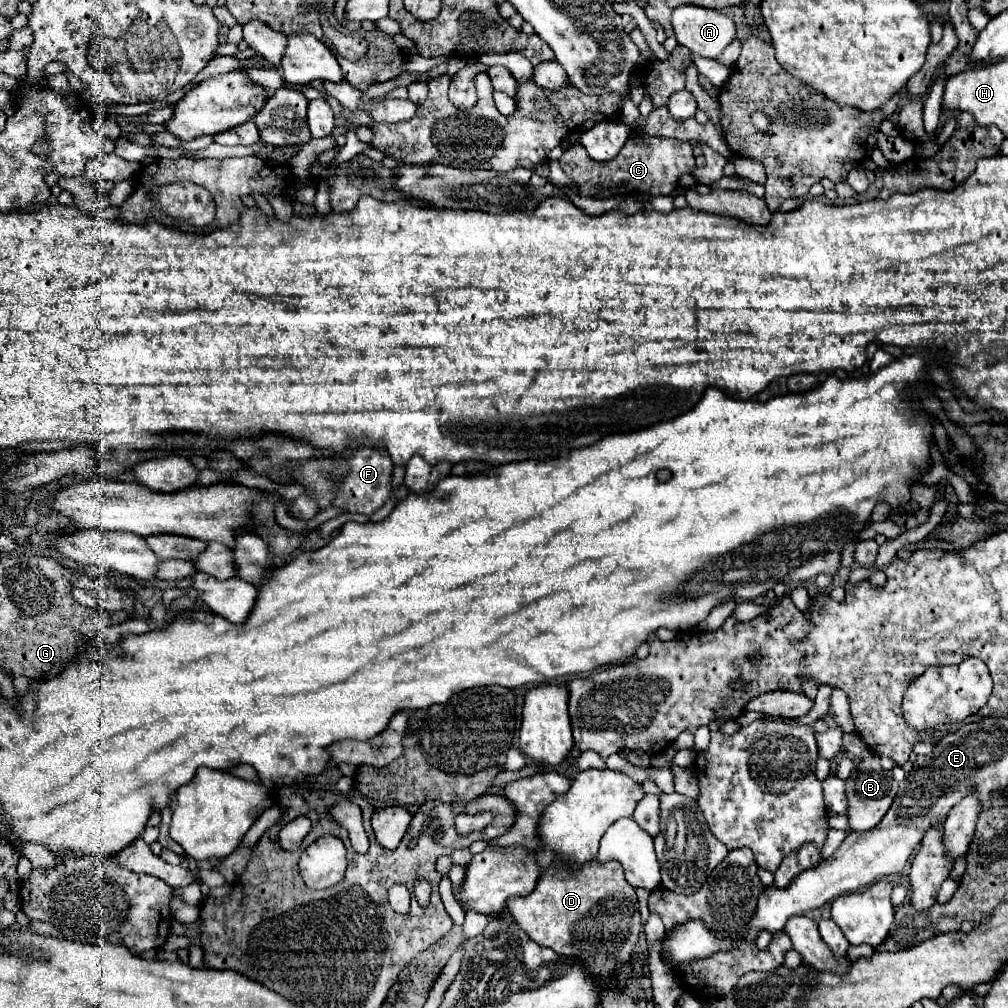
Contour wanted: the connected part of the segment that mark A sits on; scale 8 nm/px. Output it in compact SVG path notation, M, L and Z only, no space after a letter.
M696 5L676 7L672 13L672 29L680 45L708 59L716 59L736 39L732 19L716 9Z

